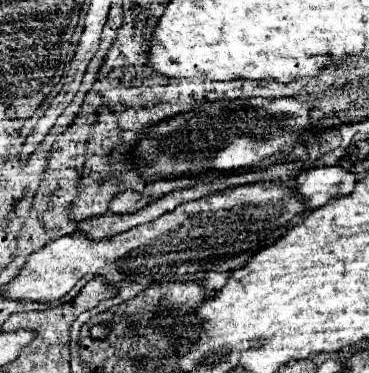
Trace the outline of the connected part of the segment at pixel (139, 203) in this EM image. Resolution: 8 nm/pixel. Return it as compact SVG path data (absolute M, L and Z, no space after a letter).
M126 191L110 201L108 211L116 213L116 215L126 215L126 213L136 213L138 209L146 207L148 203L150 203L148 197L142 197L140 193L134 193L134 191Z

